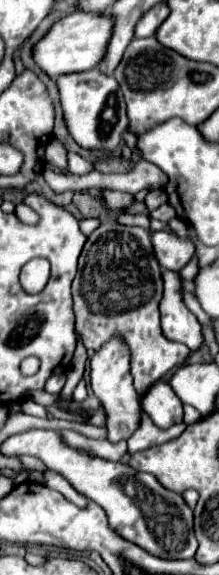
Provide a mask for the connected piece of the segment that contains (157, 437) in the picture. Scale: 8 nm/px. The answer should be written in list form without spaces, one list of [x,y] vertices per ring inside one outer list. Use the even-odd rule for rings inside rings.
[[[142,414],[142,422],[140,422],[140,428],[128,438],[128,454],[134,454],[134,452],[140,452],[140,450],[146,450],[146,448],[152,448],[156,444],[164,444],[176,436],[182,434],[182,430],[186,428],[186,424],[176,424],[168,430],[160,430],[156,426],[152,426],[152,420]]]

